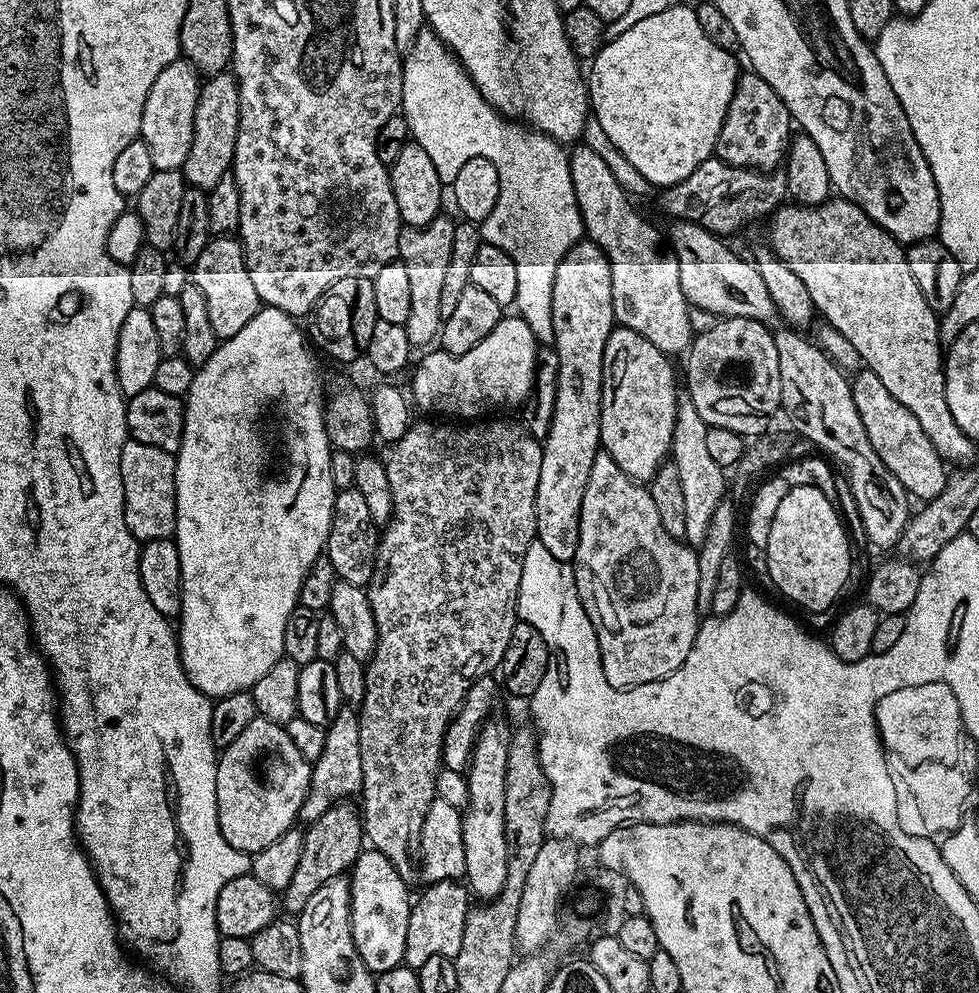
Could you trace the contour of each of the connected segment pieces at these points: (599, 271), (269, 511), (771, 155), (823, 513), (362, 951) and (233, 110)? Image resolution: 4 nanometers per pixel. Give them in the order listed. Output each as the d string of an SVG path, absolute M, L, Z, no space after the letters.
M581 239L558 262L558 274L554 274L554 347L558 354L558 390L554 398L554 418L550 422L550 434L542 441L542 474L538 478L536 495L536 539L554 554L554 558L571 561L578 550L578 526L582 494L586 494L586 482L590 478L590 466L601 451L600 446L600 395L602 394L602 358L606 350L606 338L610 338L612 319L612 291L610 290L610 261L600 247L591 240Z
M261 307L258 314L254 314L254 318L250 318L250 322L246 322L246 326L242 326L242 330L238 330L238 334L234 334L230 339L223 341L217 347L215 354L210 358L210 362L206 362L200 368L195 369L196 377L190 386L186 403L184 405L184 433L182 434L182 442L180 443L180 451L175 453L176 458L176 530L174 539L178 546L178 562L182 562L182 602L180 603L180 615L178 617L178 643L180 645L180 661L184 667L186 678L190 678L190 682L202 694L206 694L210 698L219 698L221 696L229 696L235 692L246 692L252 689L254 682L258 682L258 678L262 678L262 674L266 674L266 670L270 670L270 666L274 666L274 662L278 662L284 656L284 635L286 634L286 618L298 606L299 590L303 580L307 576L307 572L314 566L314 562L325 551L328 542L328 531L330 530L330 522L332 521L332 511L334 510L334 498L337 489L334 486L334 479L331 477L330 466L331 456L334 451L331 444L328 443L328 431L324 425L324 406L326 403L326 391L324 392L324 380L320 377L320 360L321 357L310 347L309 337L299 328L297 321L293 317L288 316L282 310Z
M744 70L736 79L734 98L716 139L715 155L730 166L776 170L785 159L793 132L792 115L786 110L782 98L774 94L774 86L770 86L770 82L757 72Z
M814 486L789 488L774 513L774 526L770 526L768 576L786 599L812 612L826 611L839 598L852 572L852 552L836 506Z
M375 850L361 851L350 869L350 906L354 946L373 974L394 970L404 964L406 926L413 901L408 900L409 885L390 866L390 858Z
M229 70L207 77L200 85L198 106L194 110L194 138L190 142L190 152L186 154L182 169L185 181L191 187L207 190L218 186L218 178L229 175L238 138L239 117L240 99L236 75Z

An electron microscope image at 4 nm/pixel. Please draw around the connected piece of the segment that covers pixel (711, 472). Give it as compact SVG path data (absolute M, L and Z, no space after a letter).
M687 394L681 395L676 402L676 421L674 422L674 438L670 459L678 466L678 475L682 477L682 491L684 491L686 509L686 534L684 540L689 545L698 546L702 538L706 538L706 529L710 527L710 514L718 510L718 506L725 503L724 476L725 469L718 466L710 458L706 450L706 430L708 424L694 410L694 402Z

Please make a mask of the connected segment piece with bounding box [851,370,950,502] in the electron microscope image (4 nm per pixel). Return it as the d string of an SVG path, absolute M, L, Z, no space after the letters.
M867 370L857 371L851 387L854 406L866 428L866 437L886 464L886 469L898 478L909 497L918 498L920 502L938 498L938 494L942 494L948 484L950 472L946 461L940 457L938 450L934 450L934 442L926 438L926 430L922 430L918 418L914 418L914 414L910 414L910 410L906 410L906 406L902 406L902 402L898 402L898 398L894 398L886 386L882 386L878 374Z

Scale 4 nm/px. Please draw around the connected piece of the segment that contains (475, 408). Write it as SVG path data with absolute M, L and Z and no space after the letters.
M519 314L511 315L501 315L494 330L490 330L474 350L466 350L466 354L455 356L443 350L425 351L412 376L411 403L413 400L424 412L437 412L440 418L480 418L495 413L492 412L495 408L515 409L523 405L534 382L538 345L534 330L526 326Z

